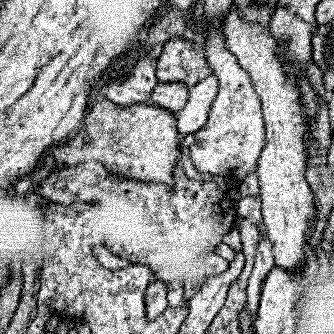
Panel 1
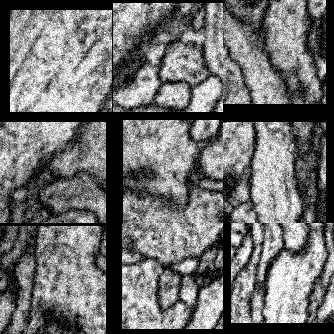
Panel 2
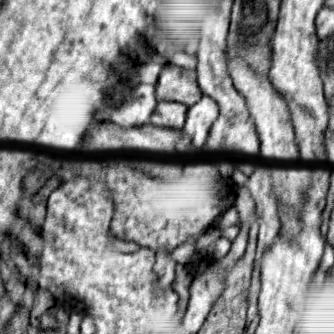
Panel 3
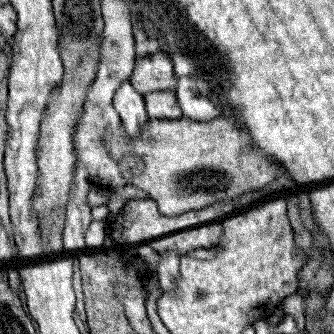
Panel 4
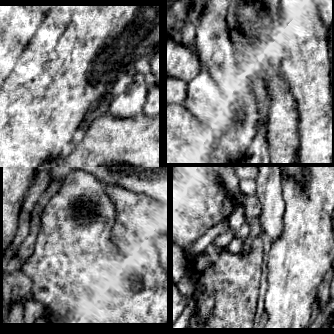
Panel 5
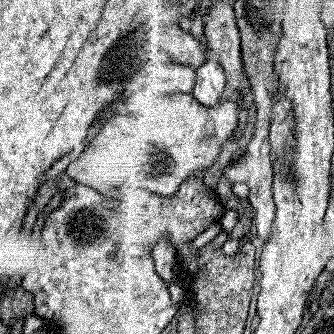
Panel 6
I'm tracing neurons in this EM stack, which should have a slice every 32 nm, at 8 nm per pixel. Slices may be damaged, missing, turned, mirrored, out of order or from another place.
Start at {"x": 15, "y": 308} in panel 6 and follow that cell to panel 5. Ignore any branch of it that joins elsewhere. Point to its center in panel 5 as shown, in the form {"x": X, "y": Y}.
{"x": 16, "y": 287}

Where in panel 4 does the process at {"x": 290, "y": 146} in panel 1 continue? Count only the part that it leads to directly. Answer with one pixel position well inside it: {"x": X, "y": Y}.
{"x": 56, "y": 157}

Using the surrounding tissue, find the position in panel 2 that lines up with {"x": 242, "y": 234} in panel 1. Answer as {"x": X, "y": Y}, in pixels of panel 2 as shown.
{"x": 250, "y": 223}

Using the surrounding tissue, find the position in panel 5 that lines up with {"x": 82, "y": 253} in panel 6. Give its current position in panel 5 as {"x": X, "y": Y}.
{"x": 81, "y": 239}

